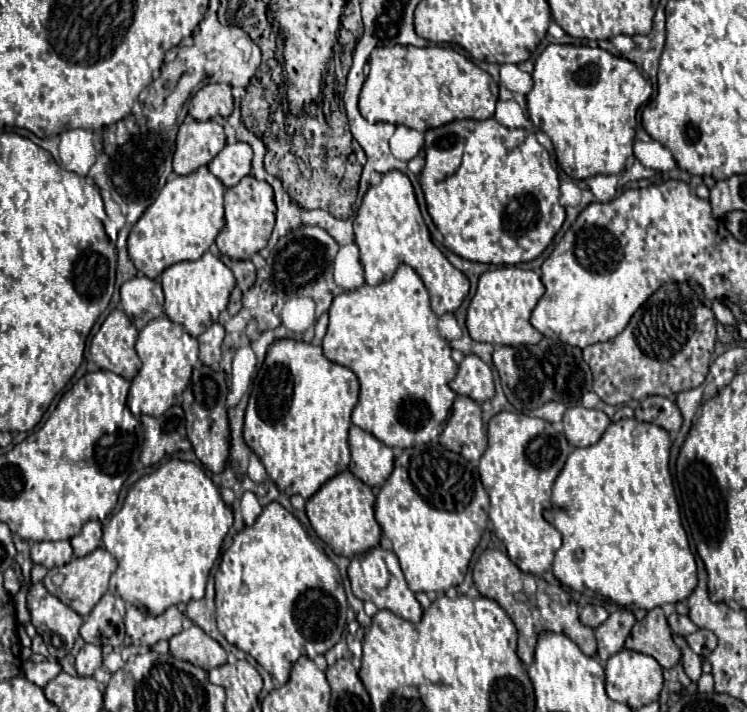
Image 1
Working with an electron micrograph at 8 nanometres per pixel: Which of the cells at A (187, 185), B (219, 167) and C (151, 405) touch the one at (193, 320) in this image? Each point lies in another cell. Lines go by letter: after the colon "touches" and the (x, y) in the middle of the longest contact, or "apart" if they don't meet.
A: touches (181, 261)
B: apart
C: touches (181, 326)

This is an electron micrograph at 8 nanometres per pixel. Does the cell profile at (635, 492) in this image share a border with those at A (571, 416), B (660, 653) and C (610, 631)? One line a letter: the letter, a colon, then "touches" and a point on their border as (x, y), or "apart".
A: touches (596, 441)
B: touches (653, 608)
C: touches (624, 607)

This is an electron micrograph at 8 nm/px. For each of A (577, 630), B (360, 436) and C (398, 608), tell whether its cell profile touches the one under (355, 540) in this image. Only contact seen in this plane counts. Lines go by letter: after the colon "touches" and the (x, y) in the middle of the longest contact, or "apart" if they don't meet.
A: apart
B: touches (361, 480)
C: touches (364, 551)

